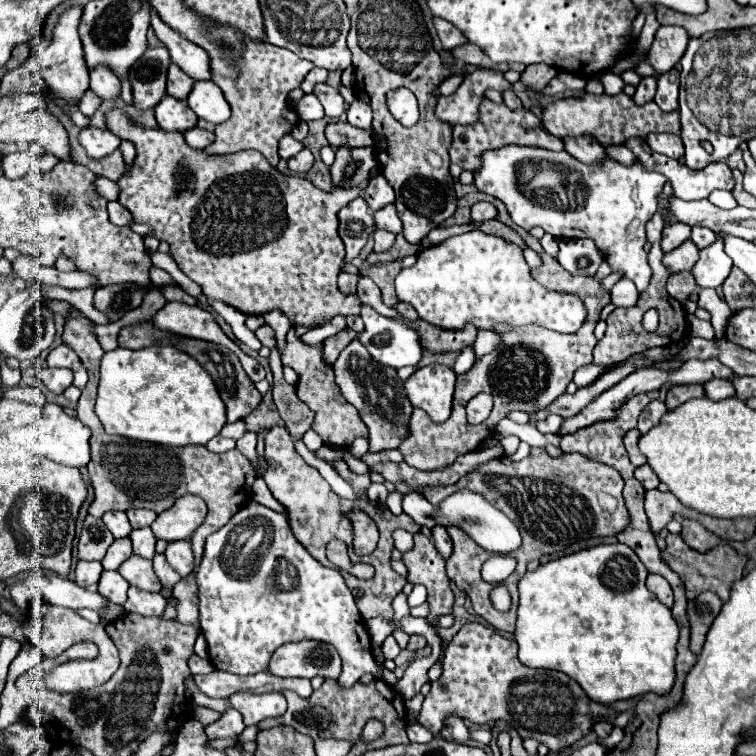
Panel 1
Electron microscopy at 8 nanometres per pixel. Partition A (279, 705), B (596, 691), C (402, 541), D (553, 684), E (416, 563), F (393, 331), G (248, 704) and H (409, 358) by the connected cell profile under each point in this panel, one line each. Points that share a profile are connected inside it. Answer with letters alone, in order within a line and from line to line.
A G
B
C
D
E
F H

